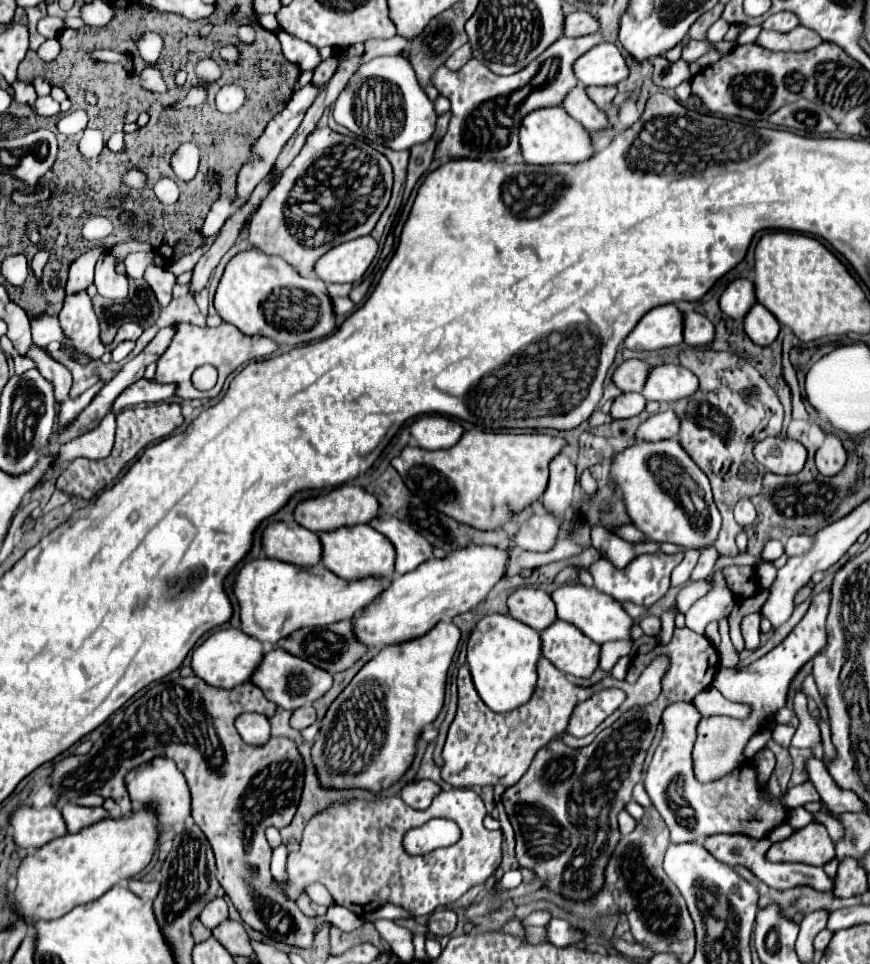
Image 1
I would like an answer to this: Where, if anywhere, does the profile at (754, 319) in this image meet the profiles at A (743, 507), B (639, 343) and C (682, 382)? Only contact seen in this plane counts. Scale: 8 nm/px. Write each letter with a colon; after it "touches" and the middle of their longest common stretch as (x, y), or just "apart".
A: apart
B: apart
C: apart

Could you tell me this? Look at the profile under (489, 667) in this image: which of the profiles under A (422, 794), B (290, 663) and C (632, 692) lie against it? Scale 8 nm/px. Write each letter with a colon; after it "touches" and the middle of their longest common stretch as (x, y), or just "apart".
A: apart
B: apart
C: touches (505, 711)

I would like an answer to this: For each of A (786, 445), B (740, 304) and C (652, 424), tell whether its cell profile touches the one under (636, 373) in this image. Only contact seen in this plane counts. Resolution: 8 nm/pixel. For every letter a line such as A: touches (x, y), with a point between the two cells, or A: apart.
A: apart
B: apart
C: apart

